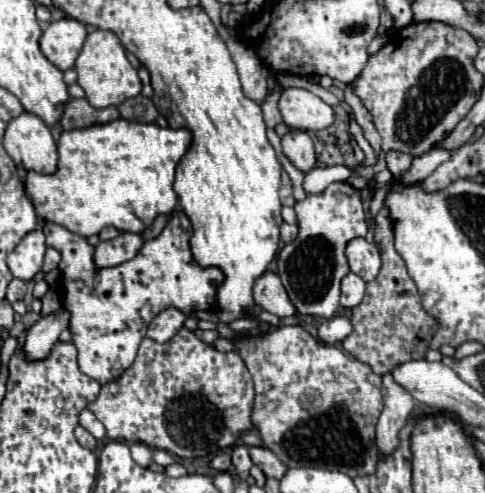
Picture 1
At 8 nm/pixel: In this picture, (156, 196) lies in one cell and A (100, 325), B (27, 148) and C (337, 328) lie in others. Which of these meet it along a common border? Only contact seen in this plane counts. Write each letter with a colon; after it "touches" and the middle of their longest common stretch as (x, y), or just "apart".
A: touches (65, 228)
B: touches (56, 165)
C: apart

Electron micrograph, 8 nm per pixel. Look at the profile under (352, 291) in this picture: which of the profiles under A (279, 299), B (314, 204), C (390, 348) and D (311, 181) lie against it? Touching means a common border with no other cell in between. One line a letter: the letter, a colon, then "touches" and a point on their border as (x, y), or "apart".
A: apart
B: touches (339, 289)
C: touches (362, 298)
D: apart

